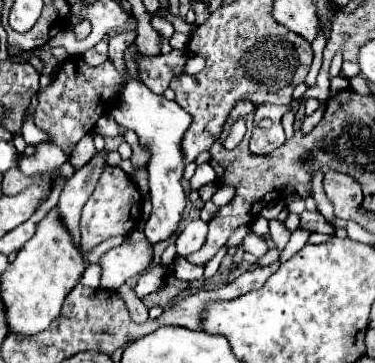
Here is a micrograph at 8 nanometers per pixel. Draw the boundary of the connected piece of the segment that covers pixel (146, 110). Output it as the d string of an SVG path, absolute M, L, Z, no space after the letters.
M119 31L115 35L109 35L109 57L127 79L121 99L111 109L111 115L115 117L117 123L123 123L125 129L133 129L139 135L141 143L147 145L147 149L151 151L147 171L149 171L149 199L153 203L153 211L145 223L145 237L155 245L159 241L169 239L169 235L175 235L179 221L183 219L185 193L181 187L181 177L183 177L185 165L183 165L183 153L179 149L179 141L183 139L187 125L191 125L191 115L187 115L175 101L167 101L163 95L151 93L141 81L125 73L123 51L135 41L135 37L137 37L137 31Z

